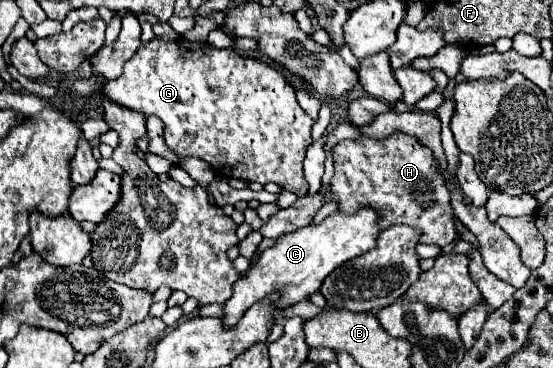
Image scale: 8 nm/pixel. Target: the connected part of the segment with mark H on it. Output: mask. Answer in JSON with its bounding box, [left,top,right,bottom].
[331,131,457,247]

